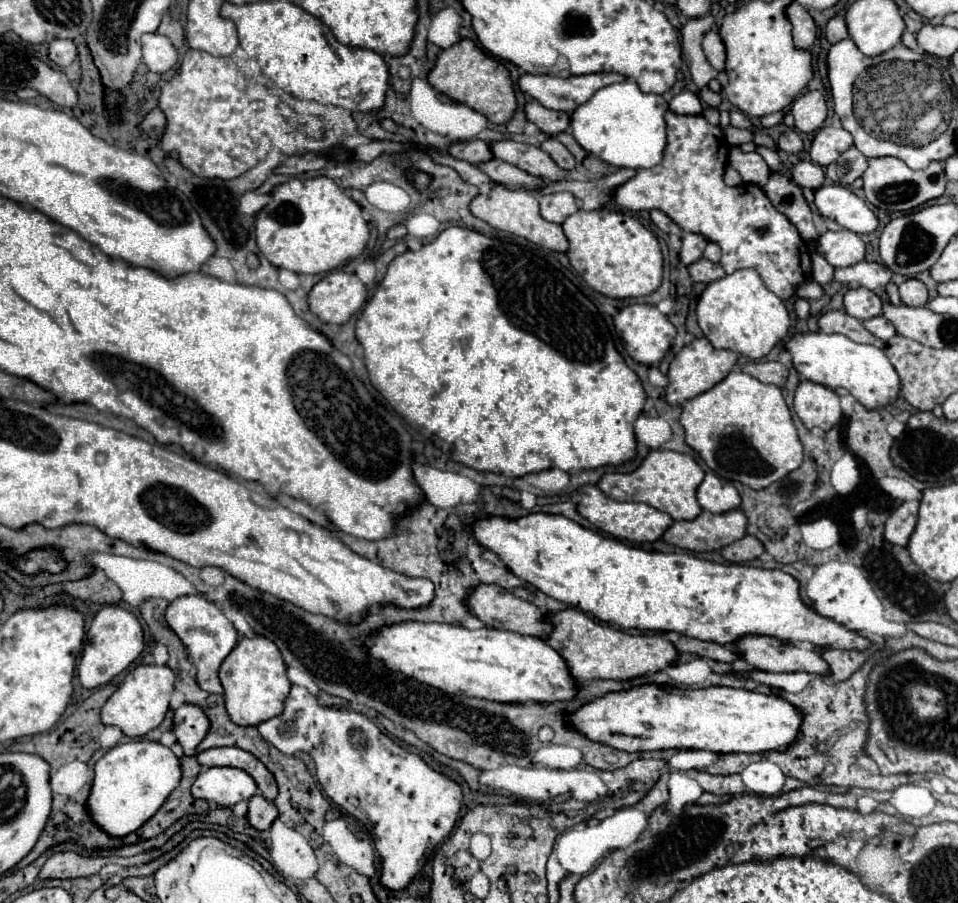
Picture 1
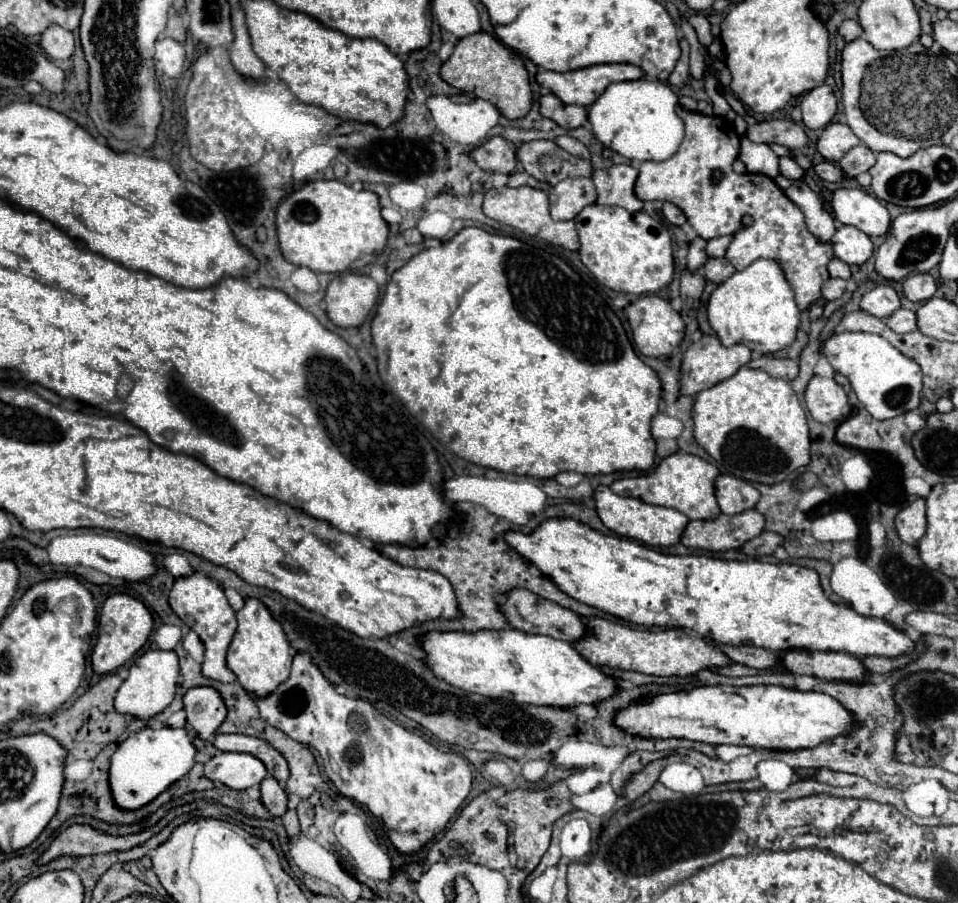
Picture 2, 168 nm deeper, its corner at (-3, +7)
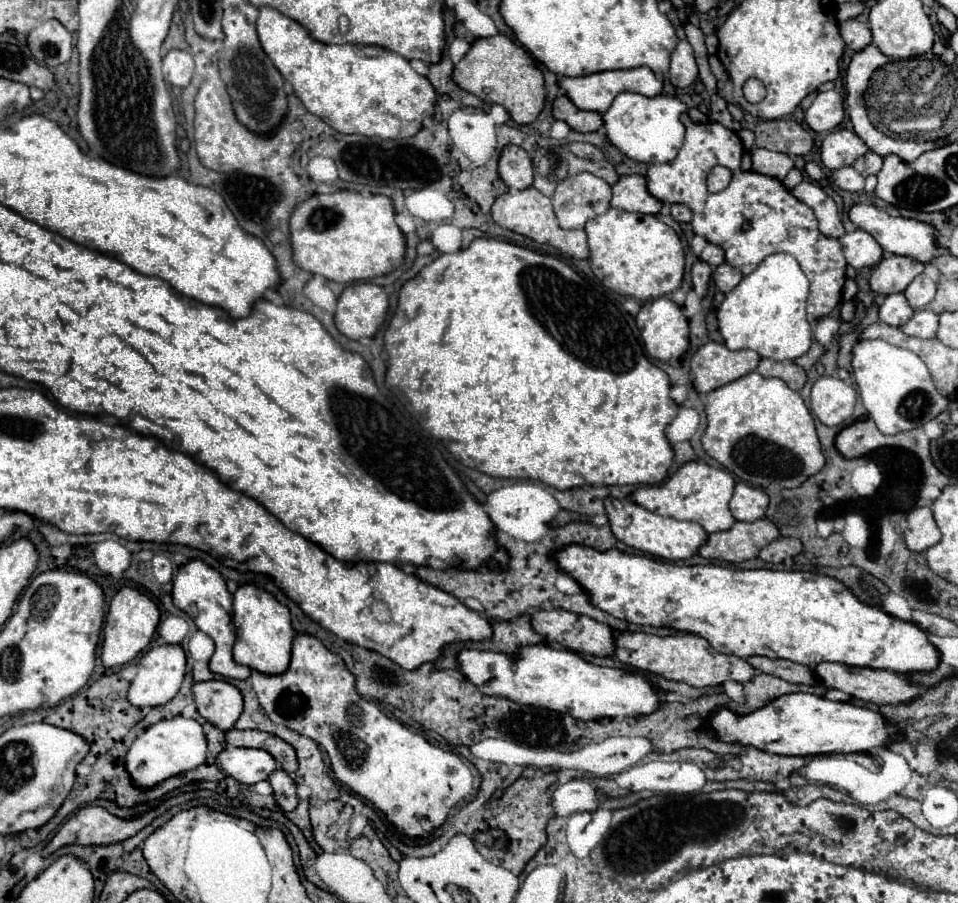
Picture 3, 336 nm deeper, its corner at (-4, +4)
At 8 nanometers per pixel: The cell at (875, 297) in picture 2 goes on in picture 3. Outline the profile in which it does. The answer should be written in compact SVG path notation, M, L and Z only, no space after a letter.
M894 292L894 294L884 296L882 304L878 306L880 320L890 326L902 326L912 314L914 314L914 310L910 308L910 304L902 292Z

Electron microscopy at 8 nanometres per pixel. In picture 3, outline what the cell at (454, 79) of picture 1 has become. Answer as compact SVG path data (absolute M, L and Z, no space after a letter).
M504 34L474 40L466 56L454 66L452 80L462 90L478 96L480 100L504 106L516 124L534 122L544 108L546 92L540 68L522 46L518 46Z

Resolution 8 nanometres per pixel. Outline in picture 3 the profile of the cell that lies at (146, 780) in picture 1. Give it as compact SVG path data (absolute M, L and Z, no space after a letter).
M176 716L160 720L158 724L150 726L144 734L140 734L126 752L124 768L126 772L130 772L130 780L134 780L138 788L154 788L172 776L202 766L204 760L206 760L206 738L202 734L202 724L192 718Z

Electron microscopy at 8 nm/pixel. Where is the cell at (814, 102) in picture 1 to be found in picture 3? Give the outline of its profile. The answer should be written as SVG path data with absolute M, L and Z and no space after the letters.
M836 90L820 92L806 110L806 124L814 132L830 132L844 118L844 102Z

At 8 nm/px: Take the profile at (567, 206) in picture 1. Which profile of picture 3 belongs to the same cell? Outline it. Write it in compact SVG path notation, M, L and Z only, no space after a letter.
M588 172L566 178L558 184L552 204L562 228L584 228L590 218L604 214L610 208L612 190L602 178Z

